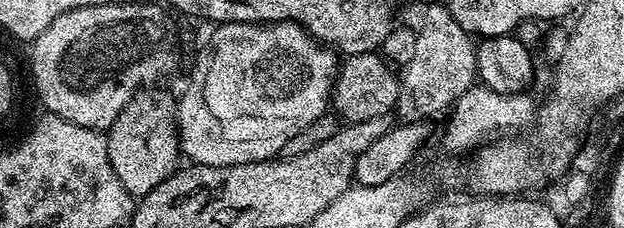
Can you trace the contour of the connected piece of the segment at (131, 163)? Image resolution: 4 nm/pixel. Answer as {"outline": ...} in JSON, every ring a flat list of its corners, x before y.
{"outline":[[143,87,134,94,134,98,126,104,116,115,116,119,110,124,106,133,108,143,108,159,112,163,112,171,116,171,116,179,124,183,124,191,128,191,130,196,141,199,152,191,164,179,168,179,174,174,175,169,180,165,180,150,178,147,178,107,175,94,165,93,162,87]]}

